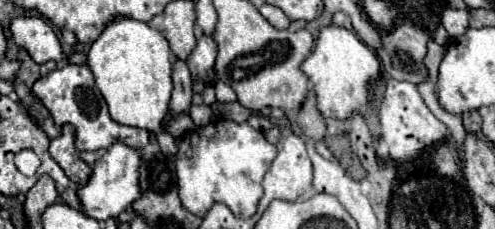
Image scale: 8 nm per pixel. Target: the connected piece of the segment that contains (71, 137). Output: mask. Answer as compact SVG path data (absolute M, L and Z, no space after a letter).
M71 124L61 126L61 134L57 138L53 138L49 144L49 154L63 168L63 172L67 176L81 176L81 178L71 178L75 184L79 184L79 186L87 184L87 180L91 176L91 168L77 158L75 132L73 132Z

